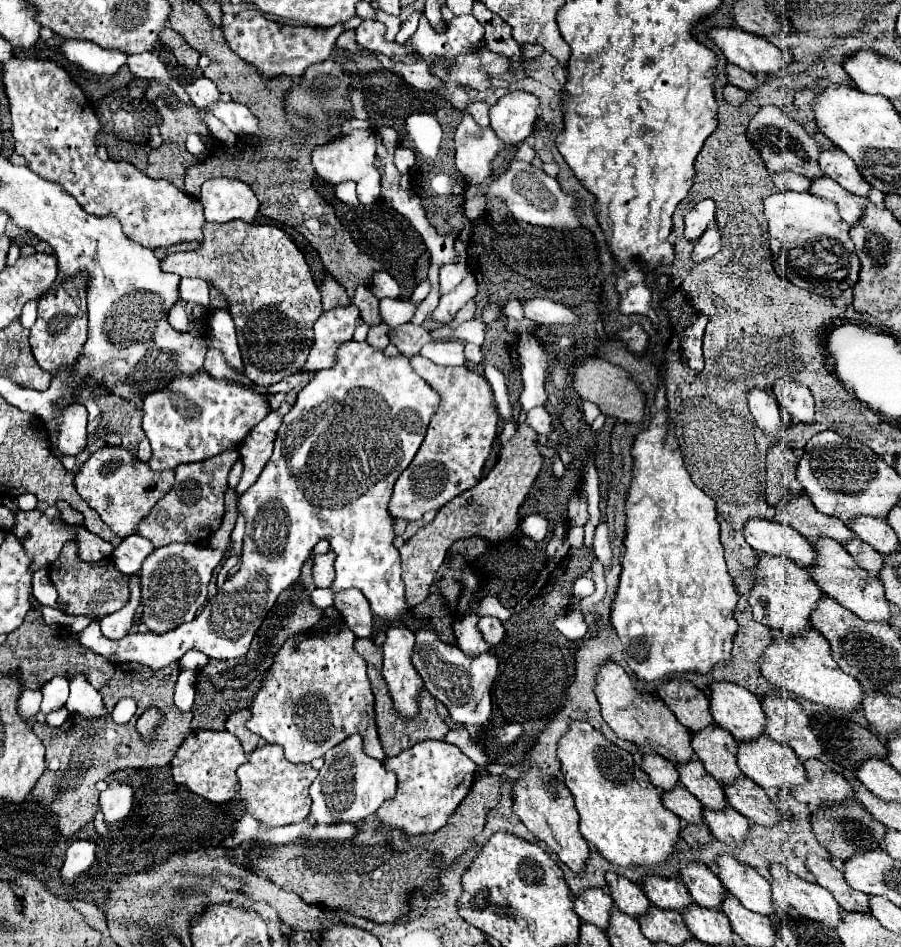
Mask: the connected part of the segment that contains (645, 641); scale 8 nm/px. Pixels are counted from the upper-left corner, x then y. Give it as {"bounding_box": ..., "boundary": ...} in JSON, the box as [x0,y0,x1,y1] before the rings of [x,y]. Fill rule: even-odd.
{"bounding_box":[611,389,739,683],"boundary":[[[665,389],[657,391],[651,413],[651,425],[647,427],[647,431],[637,435],[633,445],[635,467],[625,505],[627,537],[623,541],[623,571],[611,609],[611,623],[623,643],[625,661],[635,671],[637,679],[645,683],[687,671],[707,675],[709,671],[713,671],[713,667],[729,665],[733,637],[739,629],[735,621],[735,605],[739,601],[739,593],[723,559],[719,523],[715,519],[715,503],[691,481],[683,465],[683,457],[677,449],[673,431],[667,429]]]}

